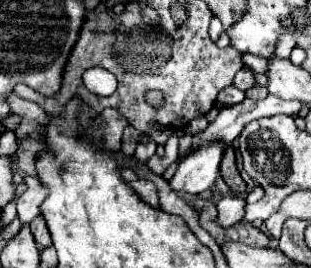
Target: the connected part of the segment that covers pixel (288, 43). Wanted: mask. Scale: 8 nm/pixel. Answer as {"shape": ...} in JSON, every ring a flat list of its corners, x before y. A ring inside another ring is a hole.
{"shape":[[283,29,281,37,279,37,277,45,275,45,275,53,283,59,283,57,289,57,289,53,291,53,293,47,295,47,295,35,293,35,293,31,291,29]]}

